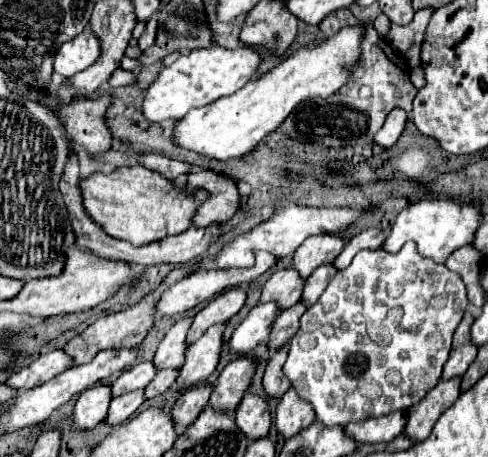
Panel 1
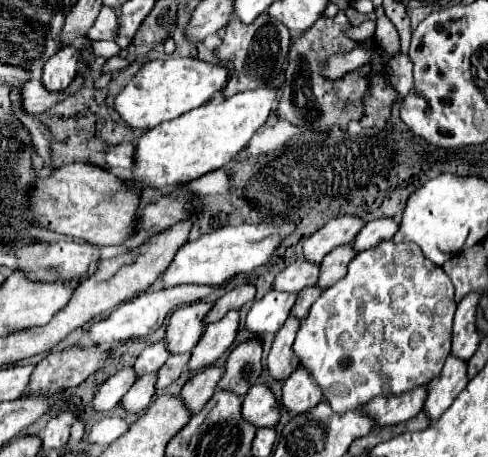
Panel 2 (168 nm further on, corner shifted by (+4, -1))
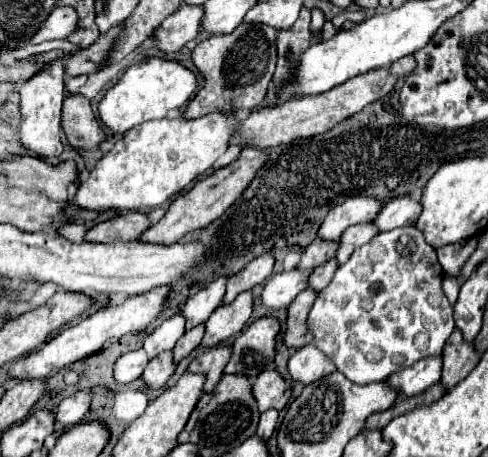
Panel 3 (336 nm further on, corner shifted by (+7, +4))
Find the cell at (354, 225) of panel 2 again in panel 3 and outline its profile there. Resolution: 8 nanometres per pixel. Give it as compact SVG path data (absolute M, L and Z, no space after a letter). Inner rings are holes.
M365 196L349 198L329 210L329 216L325 216L321 228L317 230L317 238L333 242L341 236L341 232L345 232L345 228L361 222L371 222L379 210L381 204L377 204L377 200L369 200Z

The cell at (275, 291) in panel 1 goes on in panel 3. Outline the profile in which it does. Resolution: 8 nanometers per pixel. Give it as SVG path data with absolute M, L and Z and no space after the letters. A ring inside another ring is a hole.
M315 240L313 244L309 244L309 248L303 252L301 262L297 268L301 270L313 270L321 264L325 264L327 260L333 258L333 252L337 250L337 240L335 242L323 242L323 240Z

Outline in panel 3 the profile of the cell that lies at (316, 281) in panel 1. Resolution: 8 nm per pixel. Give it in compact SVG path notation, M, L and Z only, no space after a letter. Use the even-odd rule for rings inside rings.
M371 222L357 224L357 226L349 226L349 228L341 234L335 260L337 260L339 264L345 264L345 260L349 260L351 252L353 252L355 248L367 244L375 234L379 234L379 232L377 232L377 228L373 228Z

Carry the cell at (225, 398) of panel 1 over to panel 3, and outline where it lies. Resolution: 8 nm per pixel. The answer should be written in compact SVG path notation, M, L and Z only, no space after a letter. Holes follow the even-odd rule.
M267 316L255 320L235 338L225 374L243 374L249 380L255 380L263 370L273 368L277 332L279 322L275 318Z

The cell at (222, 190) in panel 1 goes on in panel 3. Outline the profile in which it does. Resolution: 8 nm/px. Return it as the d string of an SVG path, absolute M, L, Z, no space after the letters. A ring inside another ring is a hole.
M127 212L121 216L115 216L107 222L95 224L85 234L85 240L89 242L133 242L145 228L149 228L151 220L145 212Z

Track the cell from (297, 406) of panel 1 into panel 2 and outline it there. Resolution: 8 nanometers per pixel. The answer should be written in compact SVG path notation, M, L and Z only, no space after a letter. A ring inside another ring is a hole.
M296 369L286 381L284 381L284 391L282 391L282 405L292 413L306 413L314 405L322 401L320 387L312 377L308 377L308 369Z

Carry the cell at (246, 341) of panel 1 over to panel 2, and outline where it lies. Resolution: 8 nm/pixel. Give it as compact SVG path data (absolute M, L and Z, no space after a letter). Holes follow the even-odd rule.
M268 291L262 299L254 301L248 317L246 317L246 329L250 329L254 335L266 333L266 331L280 331L280 325L290 315L290 309L296 301L296 293L284 293L284 291Z

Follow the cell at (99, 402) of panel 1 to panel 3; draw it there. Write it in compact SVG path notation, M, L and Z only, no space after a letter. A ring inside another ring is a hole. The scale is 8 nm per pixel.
M133 350L123 354L117 362L115 362L115 370L113 370L113 378L117 384L129 384L133 380L137 380L145 368L145 364L149 362L149 358L145 356L145 350Z

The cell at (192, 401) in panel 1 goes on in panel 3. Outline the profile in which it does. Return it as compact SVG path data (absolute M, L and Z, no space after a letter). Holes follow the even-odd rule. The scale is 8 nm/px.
M215 346L215 348L209 348L203 354L199 354L189 364L189 368L187 368L189 372L193 372L193 374L205 374L205 386L203 386L205 394L211 394L213 388L217 386L217 382L221 380L223 368L229 362L229 354L231 354L231 348L227 348L227 346Z

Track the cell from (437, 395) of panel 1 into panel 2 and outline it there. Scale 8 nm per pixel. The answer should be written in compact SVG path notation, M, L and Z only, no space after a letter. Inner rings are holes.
M448 355L444 369L438 377L428 383L428 399L424 411L432 421L436 421L468 385L466 363L454 355Z

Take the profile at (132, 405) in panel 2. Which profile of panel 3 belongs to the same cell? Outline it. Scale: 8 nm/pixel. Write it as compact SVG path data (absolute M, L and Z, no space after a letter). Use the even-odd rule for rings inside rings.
M161 352L161 356L155 356L153 360L149 360L149 364L141 374L141 380L147 388L159 390L173 372L175 372L175 364L171 360L171 352Z

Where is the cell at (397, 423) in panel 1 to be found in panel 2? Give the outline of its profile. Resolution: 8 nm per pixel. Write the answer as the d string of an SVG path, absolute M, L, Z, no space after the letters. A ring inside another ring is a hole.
M426 385L420 389L412 389L412 393L400 393L398 397L376 397L368 405L364 405L364 413L370 415L376 425L396 425L416 417L424 407Z

